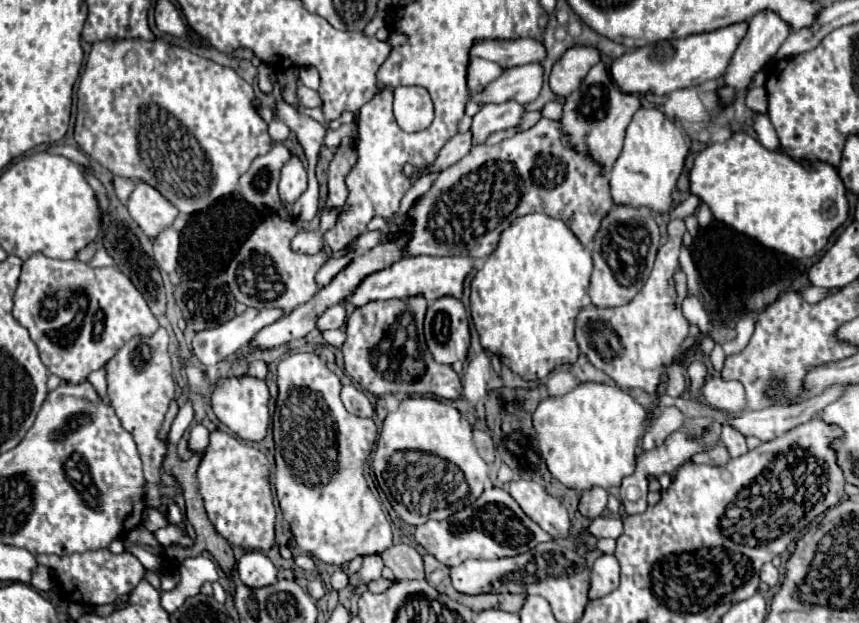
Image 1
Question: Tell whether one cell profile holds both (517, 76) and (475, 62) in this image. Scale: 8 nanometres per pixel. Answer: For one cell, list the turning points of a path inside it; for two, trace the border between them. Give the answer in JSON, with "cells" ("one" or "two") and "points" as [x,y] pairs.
{"cells":"two","points":[[470,91],[481,90],[488,83],[497,79],[497,76],[501,75],[503,69]]}

